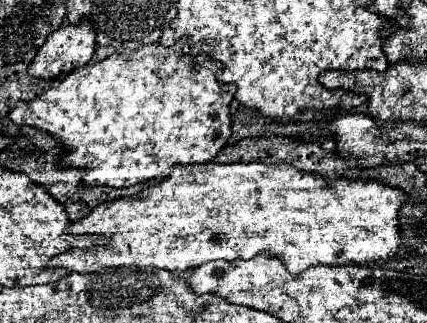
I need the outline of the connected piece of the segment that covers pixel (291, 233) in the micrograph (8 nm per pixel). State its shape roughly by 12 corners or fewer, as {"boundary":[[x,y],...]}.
{"boundary":[[289,164],[176,167],[71,232],[79,274],[373,264],[405,194]]}

